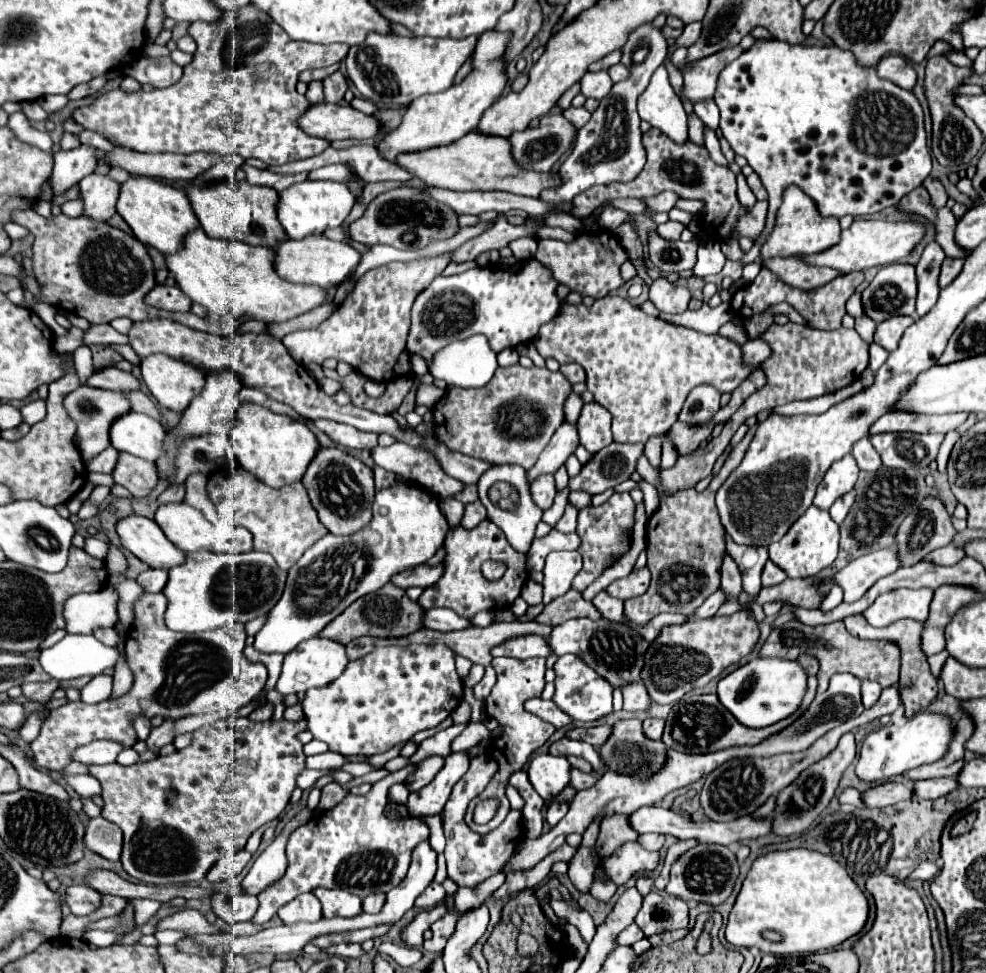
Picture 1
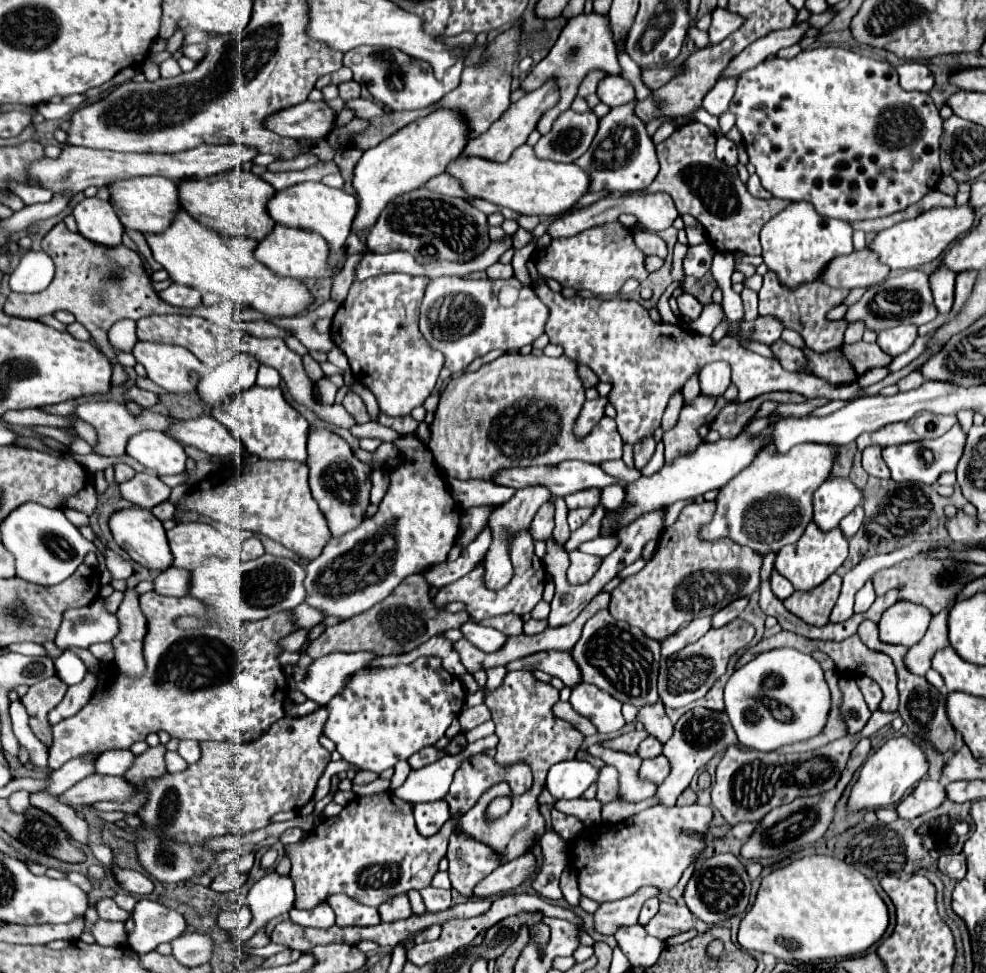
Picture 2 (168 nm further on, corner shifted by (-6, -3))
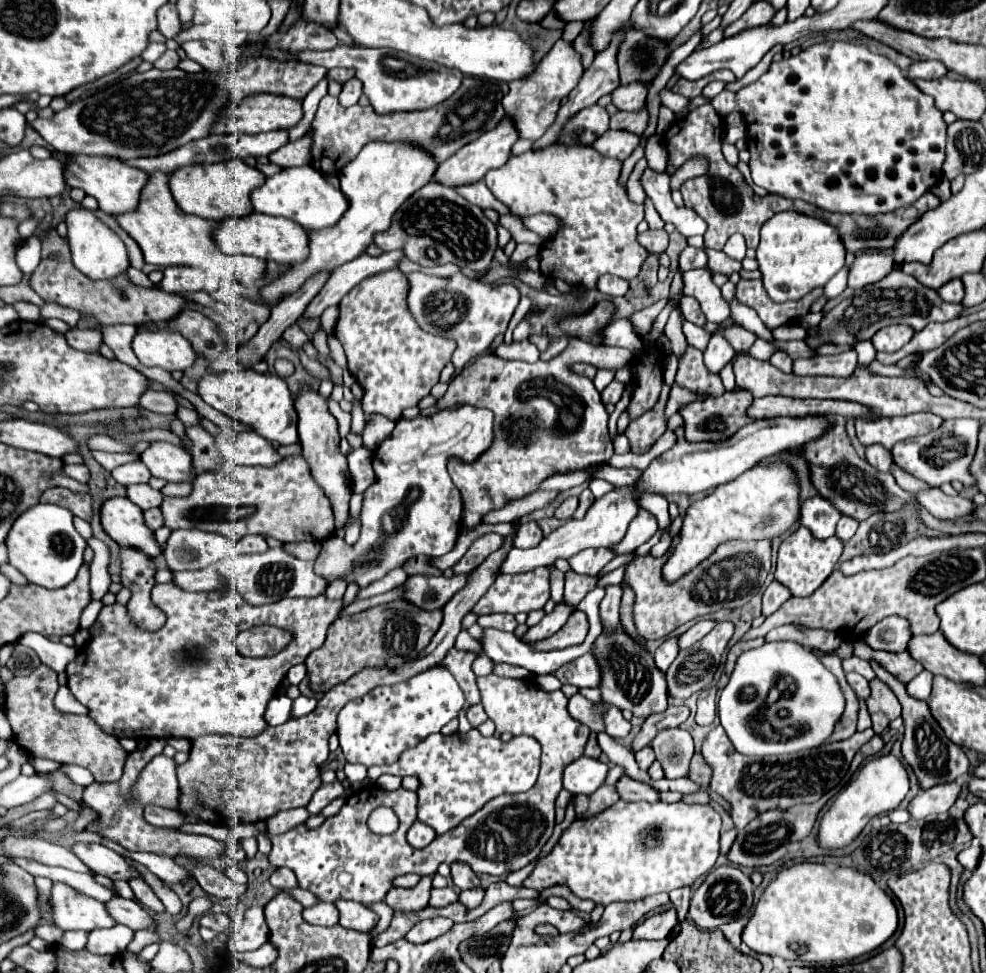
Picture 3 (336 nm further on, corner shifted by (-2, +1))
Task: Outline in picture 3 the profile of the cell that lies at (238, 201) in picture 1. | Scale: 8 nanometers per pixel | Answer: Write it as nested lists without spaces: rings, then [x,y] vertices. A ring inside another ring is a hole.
[[[229,159],[227,163],[181,167],[171,173],[169,187],[175,203],[183,211],[211,221],[225,221],[229,217],[245,217],[253,213],[251,191],[259,189],[265,179],[267,177],[259,169],[245,165],[241,159]]]

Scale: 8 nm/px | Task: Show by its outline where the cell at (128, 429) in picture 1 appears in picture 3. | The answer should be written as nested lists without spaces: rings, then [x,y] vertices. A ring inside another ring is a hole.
[[[153,441],[141,453],[141,461],[151,475],[163,477],[165,481],[185,481],[191,471],[191,455],[181,445],[169,441]]]

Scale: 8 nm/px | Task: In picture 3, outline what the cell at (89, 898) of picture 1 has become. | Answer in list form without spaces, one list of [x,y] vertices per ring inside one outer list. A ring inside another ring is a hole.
[[[113,897],[107,903],[107,913],[111,919],[117,923],[123,923],[131,929],[143,929],[151,927],[151,915],[133,899],[123,899],[123,897]]]

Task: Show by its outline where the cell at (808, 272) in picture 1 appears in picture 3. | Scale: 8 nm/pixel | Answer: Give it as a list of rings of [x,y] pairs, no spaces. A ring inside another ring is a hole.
[[[859,251],[847,273],[847,287],[859,289],[877,283],[893,271],[893,259],[889,251]]]

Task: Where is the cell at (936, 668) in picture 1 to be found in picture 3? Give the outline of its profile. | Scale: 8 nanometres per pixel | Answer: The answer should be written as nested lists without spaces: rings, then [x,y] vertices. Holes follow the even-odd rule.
[[[923,671],[907,683],[907,691],[909,691],[911,697],[927,701],[929,695],[931,695],[931,683],[933,683],[933,675],[929,671]]]

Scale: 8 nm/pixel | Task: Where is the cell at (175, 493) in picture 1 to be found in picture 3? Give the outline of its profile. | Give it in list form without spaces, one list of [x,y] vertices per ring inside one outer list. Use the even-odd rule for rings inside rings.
[[[153,507],[153,509],[147,509],[145,511],[145,523],[149,529],[157,531],[161,525],[163,525],[163,513],[159,507]]]

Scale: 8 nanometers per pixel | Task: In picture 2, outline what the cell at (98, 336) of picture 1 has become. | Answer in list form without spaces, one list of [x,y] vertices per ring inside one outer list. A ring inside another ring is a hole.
[[[137,341],[133,355],[145,367],[147,377],[169,393],[195,391],[201,378],[199,371],[207,371],[191,351],[179,345]]]

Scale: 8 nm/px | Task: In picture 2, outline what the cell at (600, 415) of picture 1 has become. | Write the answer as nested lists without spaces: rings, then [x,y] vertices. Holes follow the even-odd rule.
[[[507,353],[447,383],[429,429],[429,449],[447,475],[483,481],[491,481],[491,475],[507,467],[547,465],[565,459],[587,463],[621,459],[623,441],[609,417],[603,417],[587,437],[575,437],[573,425],[583,403],[585,387],[577,375],[577,363],[567,355],[553,359]],[[533,379],[541,379],[537,391]]]

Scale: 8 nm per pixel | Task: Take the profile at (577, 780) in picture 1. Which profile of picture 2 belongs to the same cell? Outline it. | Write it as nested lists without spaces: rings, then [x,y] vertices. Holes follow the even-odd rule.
[[[603,767],[601,775],[597,779],[597,799],[601,803],[615,801],[619,797],[619,787],[615,789],[617,783],[617,769],[615,767]]]

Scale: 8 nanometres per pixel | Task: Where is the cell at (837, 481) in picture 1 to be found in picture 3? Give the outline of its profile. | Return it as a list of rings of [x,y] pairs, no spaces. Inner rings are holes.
[[[821,495],[809,497],[801,503],[801,525],[811,529],[817,539],[827,539],[835,535],[835,525],[839,519],[839,509]]]

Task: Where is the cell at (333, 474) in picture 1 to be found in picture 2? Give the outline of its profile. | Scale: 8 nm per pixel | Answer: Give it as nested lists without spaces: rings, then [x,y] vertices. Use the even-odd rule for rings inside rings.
[[[311,427],[307,437],[307,467],[309,467],[309,485],[313,499],[319,503],[321,511],[327,515],[329,529],[333,537],[345,535],[361,525],[363,513],[369,507],[369,467],[353,457],[351,447],[345,439],[325,427]]]

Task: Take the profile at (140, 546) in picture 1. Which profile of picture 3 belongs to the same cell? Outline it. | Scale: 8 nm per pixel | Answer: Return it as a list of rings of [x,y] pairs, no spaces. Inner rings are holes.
[[[113,497],[103,503],[101,525],[117,545],[139,549],[151,559],[161,555],[161,547],[153,531],[145,527],[143,511],[127,497]]]

